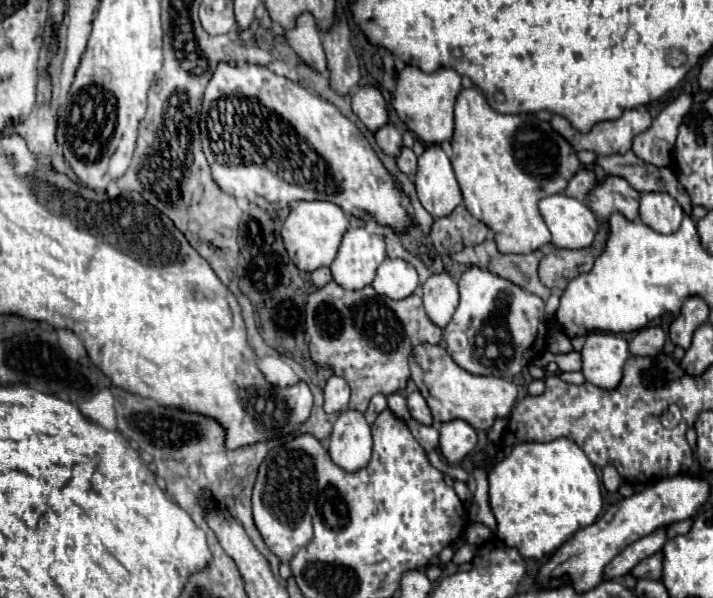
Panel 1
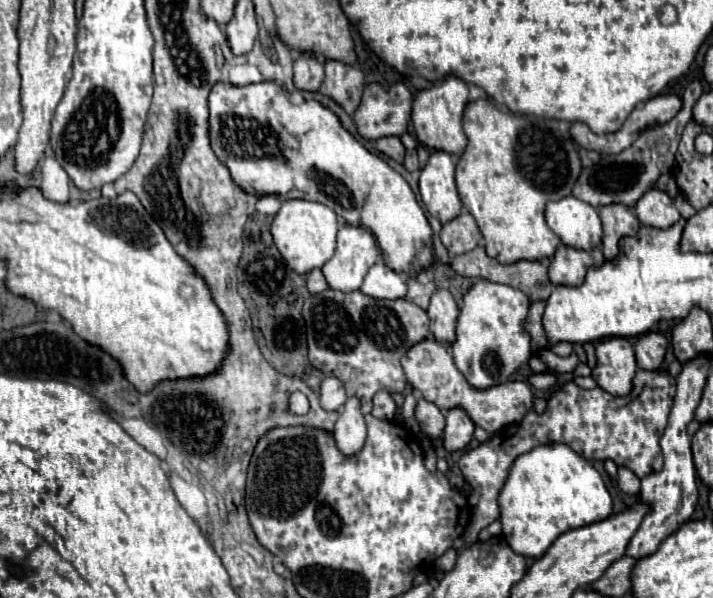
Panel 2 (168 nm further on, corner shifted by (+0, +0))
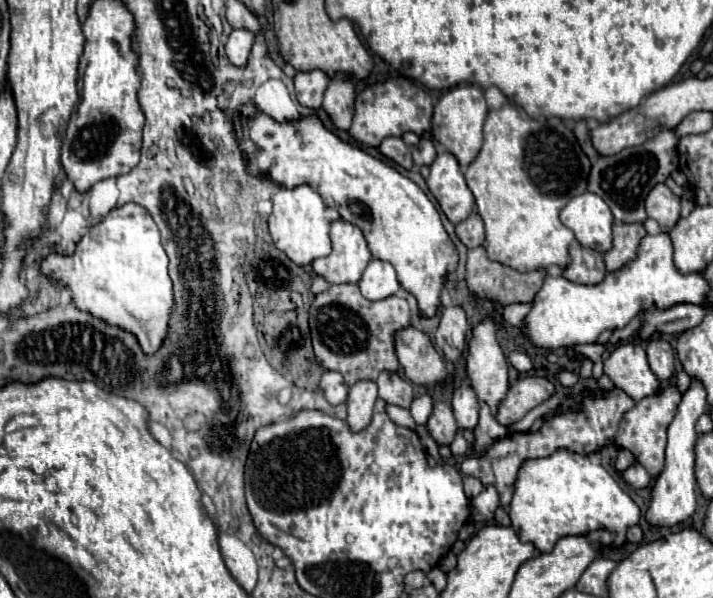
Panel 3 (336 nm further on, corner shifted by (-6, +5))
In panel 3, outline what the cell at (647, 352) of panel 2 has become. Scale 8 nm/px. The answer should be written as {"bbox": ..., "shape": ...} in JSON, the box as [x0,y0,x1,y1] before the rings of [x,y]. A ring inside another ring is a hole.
{"bbox":[646,339,674,381],"shape":[[[652,339],[646,347],[650,369],[660,381],[668,381],[674,375],[674,351],[668,341]]]}

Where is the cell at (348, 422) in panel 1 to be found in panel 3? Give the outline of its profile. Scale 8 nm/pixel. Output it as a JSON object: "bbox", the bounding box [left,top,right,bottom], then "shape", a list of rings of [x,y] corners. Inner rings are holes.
{"bbox":[346,381,378,431],"shape":[[[356,381],[350,387],[346,405],[348,405],[348,425],[354,431],[362,431],[370,419],[372,419],[372,409],[378,399],[378,389],[374,381]]]}

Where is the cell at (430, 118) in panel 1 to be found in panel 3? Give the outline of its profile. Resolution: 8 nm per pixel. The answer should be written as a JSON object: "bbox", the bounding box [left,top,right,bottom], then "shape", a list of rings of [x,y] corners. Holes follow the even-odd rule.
{"bbox":[432,85,488,167],"shape":[[[458,85],[446,91],[436,107],[434,107],[434,117],[432,117],[432,133],[438,143],[442,143],[460,163],[460,167],[468,167],[474,157],[478,155],[482,147],[482,125],[486,121],[488,107],[484,101],[484,93],[476,85]]]}

